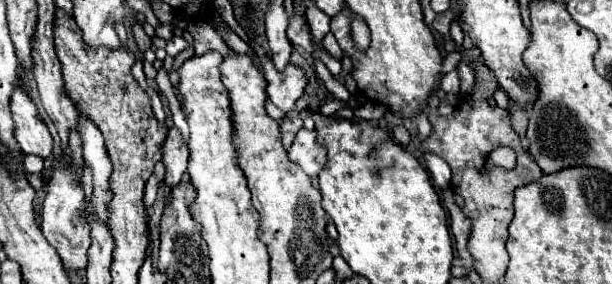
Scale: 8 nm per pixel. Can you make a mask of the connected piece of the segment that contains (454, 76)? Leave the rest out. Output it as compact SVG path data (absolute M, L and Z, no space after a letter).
M457 68L447 73L441 80L441 89L446 94L459 94L460 92L460 78Z

